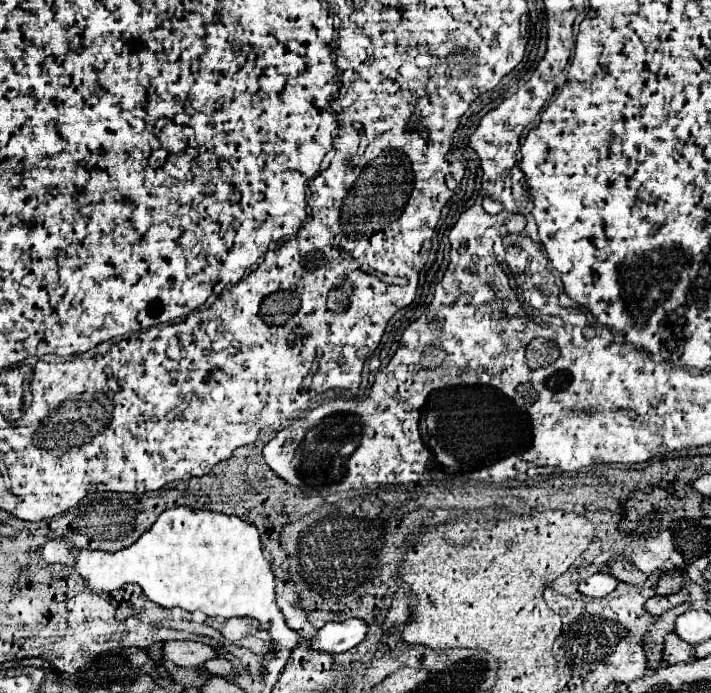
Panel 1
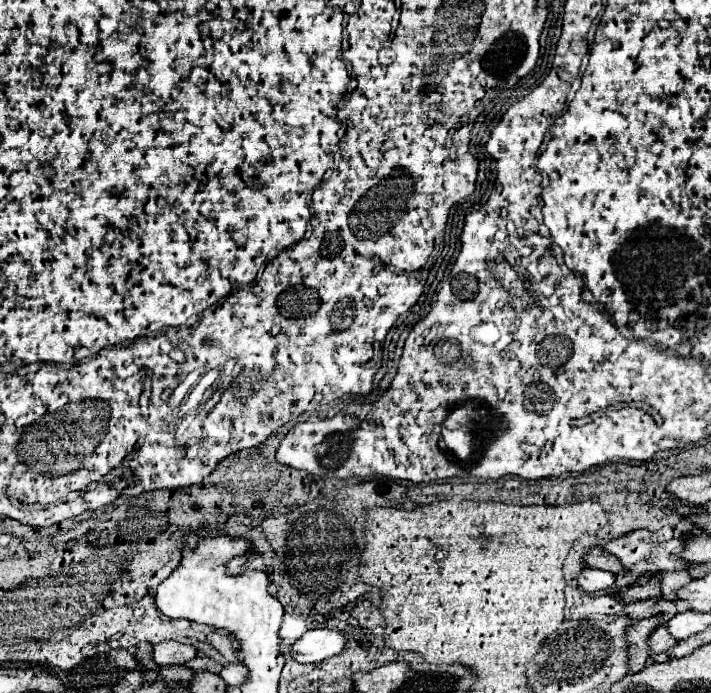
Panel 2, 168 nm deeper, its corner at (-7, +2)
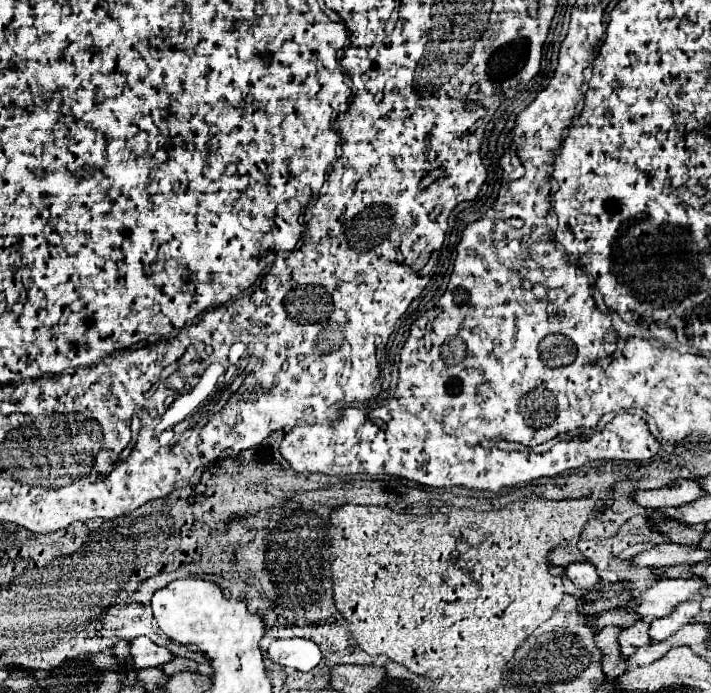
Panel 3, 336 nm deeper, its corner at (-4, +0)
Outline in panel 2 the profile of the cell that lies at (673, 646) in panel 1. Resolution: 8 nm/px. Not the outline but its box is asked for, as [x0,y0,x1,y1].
[650,626,678,662]

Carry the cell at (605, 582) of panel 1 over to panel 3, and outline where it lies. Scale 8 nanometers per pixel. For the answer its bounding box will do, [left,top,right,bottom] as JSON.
[565,562,599,588]

